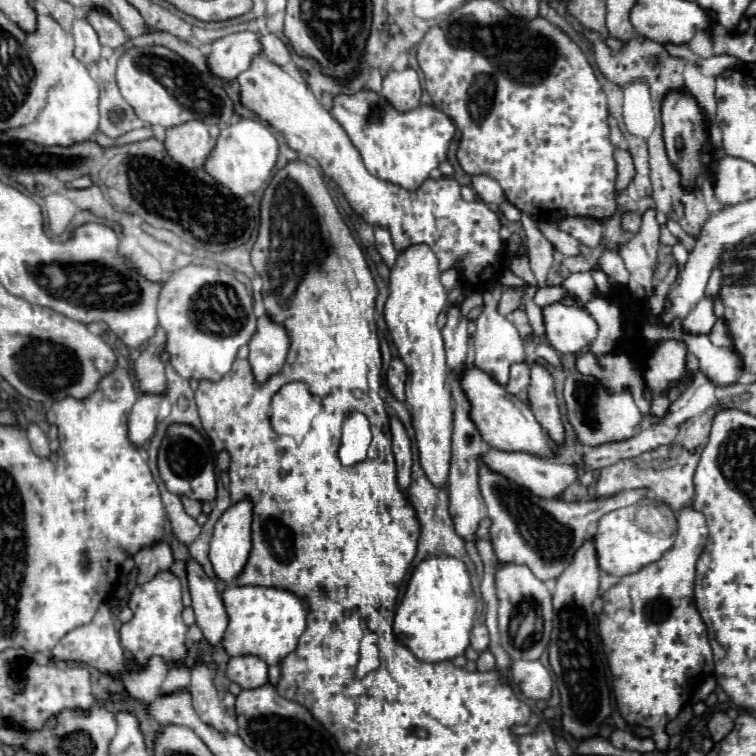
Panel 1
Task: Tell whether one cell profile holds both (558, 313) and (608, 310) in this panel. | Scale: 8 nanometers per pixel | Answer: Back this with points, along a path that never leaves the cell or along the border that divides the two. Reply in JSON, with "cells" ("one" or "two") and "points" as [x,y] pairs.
{"cells":"two","points":[[580,305],[585,312],[588,312],[588,315],[592,316],[592,319],[596,320],[598,332],[596,338],[594,339]]}

